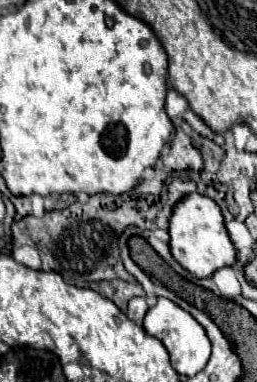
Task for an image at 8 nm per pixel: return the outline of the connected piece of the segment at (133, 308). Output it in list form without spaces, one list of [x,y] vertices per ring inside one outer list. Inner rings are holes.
[[[135,297],[135,299],[129,301],[127,317],[129,317],[131,321],[135,321],[135,323],[141,325],[141,323],[143,323],[143,317],[145,317],[145,313],[147,313],[147,309],[149,309],[149,305],[147,305],[145,297]]]

